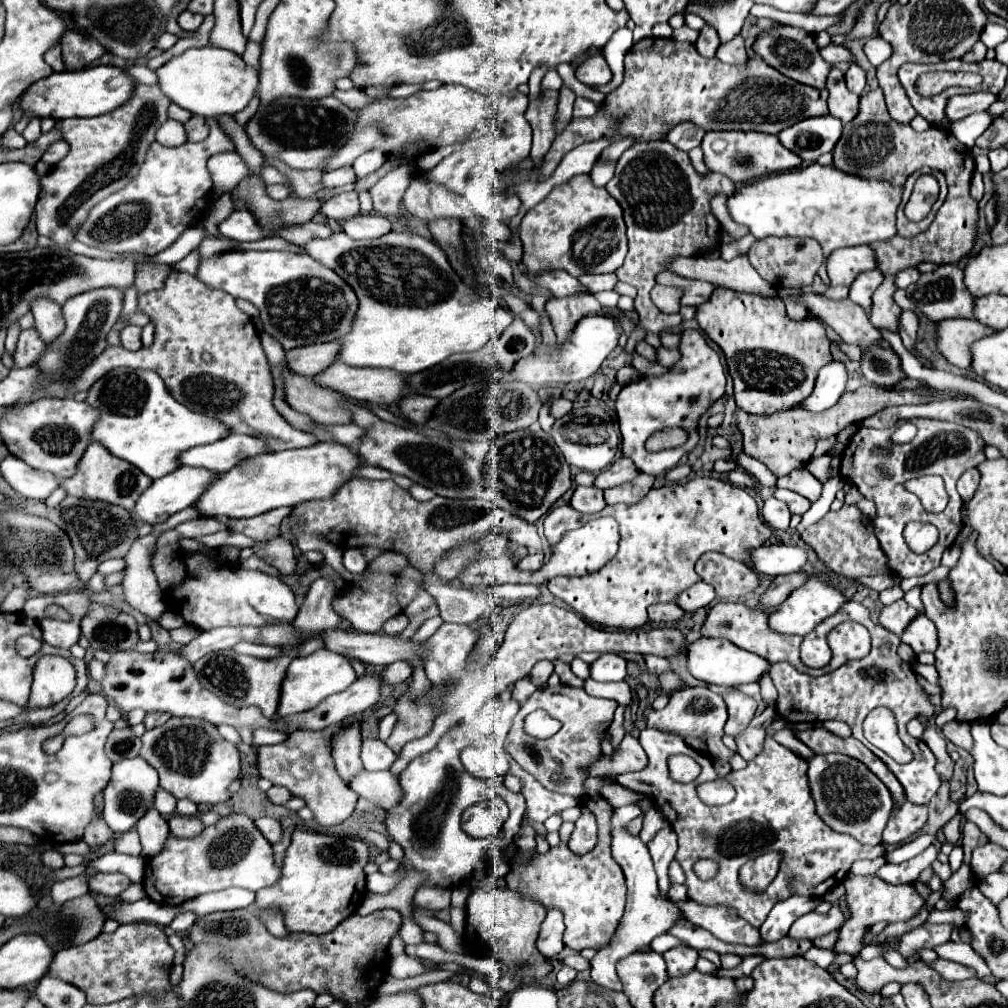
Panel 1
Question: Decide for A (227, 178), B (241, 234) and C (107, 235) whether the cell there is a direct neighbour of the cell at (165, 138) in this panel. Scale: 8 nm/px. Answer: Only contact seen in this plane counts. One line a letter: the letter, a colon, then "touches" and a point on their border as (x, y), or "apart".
A: apart
B: apart
C: touches (170, 147)

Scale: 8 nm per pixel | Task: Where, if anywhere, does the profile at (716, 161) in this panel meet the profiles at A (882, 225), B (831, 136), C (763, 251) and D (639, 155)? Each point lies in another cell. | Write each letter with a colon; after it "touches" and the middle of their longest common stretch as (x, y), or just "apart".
A: touches (768, 174)
B: touches (790, 150)
C: apart
D: touches (725, 176)

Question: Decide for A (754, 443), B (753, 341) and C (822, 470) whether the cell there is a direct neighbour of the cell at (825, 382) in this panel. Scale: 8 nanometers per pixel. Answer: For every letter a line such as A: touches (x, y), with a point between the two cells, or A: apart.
A: touches (823, 409)
B: touches (814, 383)
C: apart

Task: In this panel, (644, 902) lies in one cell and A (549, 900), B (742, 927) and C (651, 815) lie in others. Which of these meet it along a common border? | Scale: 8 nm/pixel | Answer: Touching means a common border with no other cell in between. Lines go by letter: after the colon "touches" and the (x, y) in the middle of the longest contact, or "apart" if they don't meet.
A: touches (624, 879)
B: touches (680, 910)
C: touches (641, 840)

